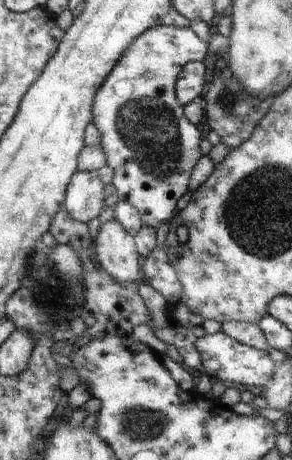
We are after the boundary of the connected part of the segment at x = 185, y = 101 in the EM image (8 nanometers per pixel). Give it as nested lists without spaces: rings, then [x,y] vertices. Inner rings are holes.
[[[190,62],[179,75],[177,93],[181,104],[186,107],[203,97],[209,83],[209,62]]]

